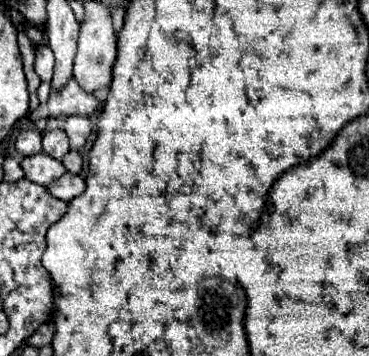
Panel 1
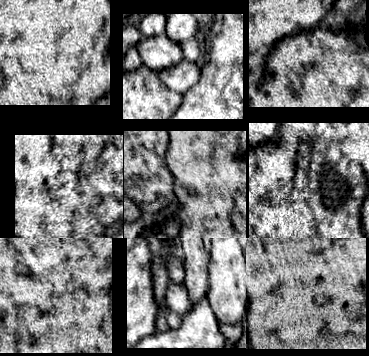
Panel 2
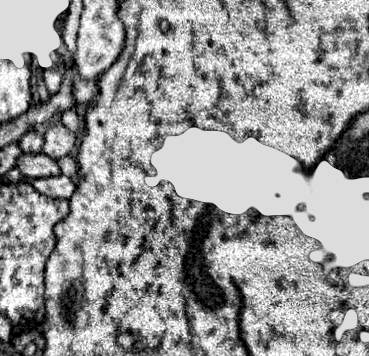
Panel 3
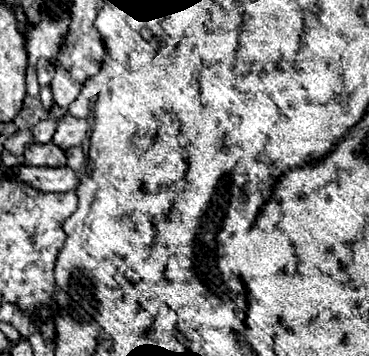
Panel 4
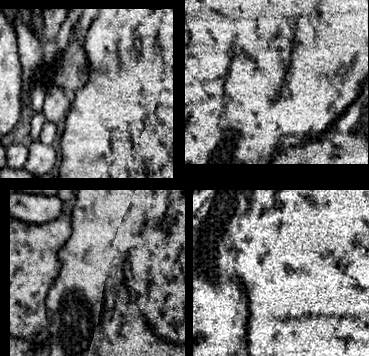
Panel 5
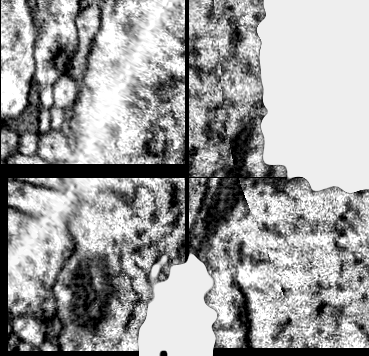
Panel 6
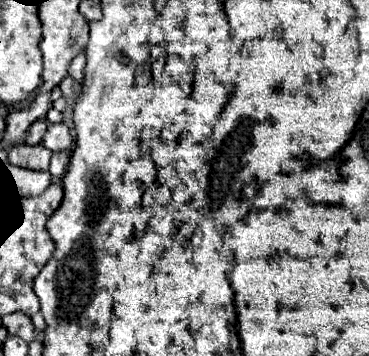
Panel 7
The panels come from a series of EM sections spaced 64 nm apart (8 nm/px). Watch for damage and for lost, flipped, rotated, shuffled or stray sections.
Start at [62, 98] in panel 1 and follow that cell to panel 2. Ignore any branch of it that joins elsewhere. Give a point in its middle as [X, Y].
[202, 334]

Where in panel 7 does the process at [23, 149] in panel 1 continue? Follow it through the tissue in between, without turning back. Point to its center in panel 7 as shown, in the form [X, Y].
[37, 130]

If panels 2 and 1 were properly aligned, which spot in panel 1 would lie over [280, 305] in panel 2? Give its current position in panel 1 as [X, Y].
[281, 305]

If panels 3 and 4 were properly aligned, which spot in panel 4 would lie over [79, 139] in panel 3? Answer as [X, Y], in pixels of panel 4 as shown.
[94, 130]

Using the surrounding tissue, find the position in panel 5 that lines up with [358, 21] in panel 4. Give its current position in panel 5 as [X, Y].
[351, 0]

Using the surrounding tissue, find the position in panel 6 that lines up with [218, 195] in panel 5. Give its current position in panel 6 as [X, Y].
[217, 195]

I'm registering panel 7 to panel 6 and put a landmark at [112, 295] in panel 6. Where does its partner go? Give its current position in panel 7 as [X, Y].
[92, 299]

